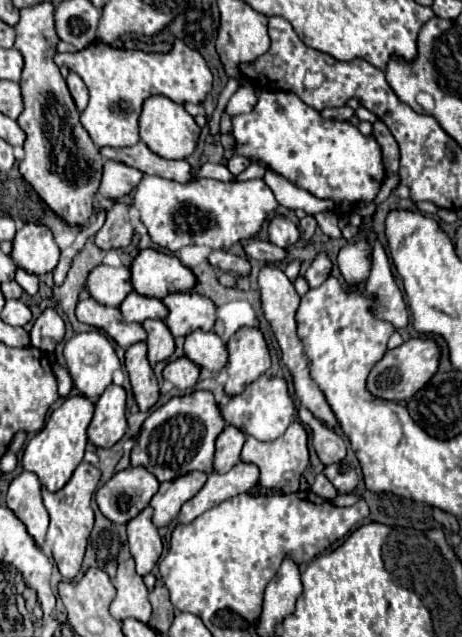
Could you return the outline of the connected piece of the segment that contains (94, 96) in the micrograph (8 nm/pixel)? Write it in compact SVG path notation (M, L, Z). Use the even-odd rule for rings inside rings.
M95 40L85 50L73 54L57 54L55 64L67 66L71 72L77 72L87 84L89 104L81 112L81 122L99 148L121 148L139 142L137 118L141 114L143 102L149 96L161 94L169 96L177 104L201 104L213 84L211 70L207 68L203 56L197 50L187 48L181 40L175 40L173 50L167 54L111 48L109 44Z

